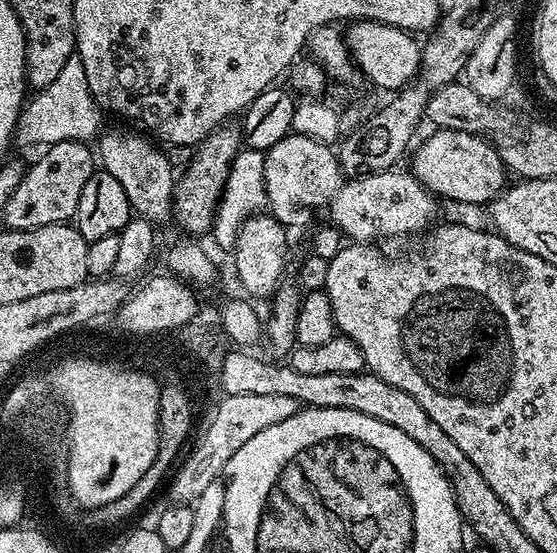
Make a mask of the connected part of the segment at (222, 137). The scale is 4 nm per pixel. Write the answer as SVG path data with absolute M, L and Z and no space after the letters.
M223 126L214 132L209 132L201 144L194 148L194 156L190 164L177 177L173 196L173 219L178 222L181 230L186 234L194 232L209 233L214 226L214 214L222 200L222 192L228 182L230 167L234 165L240 145L242 134L237 127Z

